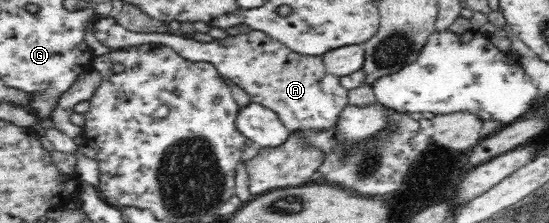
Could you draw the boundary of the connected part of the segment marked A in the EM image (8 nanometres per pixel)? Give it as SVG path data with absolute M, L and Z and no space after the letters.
M110 16L96 18L92 30L99 42L114 47L114 50L134 45L164 44L188 61L212 64L223 78L232 80L249 94L252 103L275 112L289 131L329 130L333 128L340 111L349 103L347 88L340 86L339 77L327 71L322 57L294 52L280 41L256 30L238 36L228 35L224 40L202 42L179 35L131 32L120 26L116 17Z

